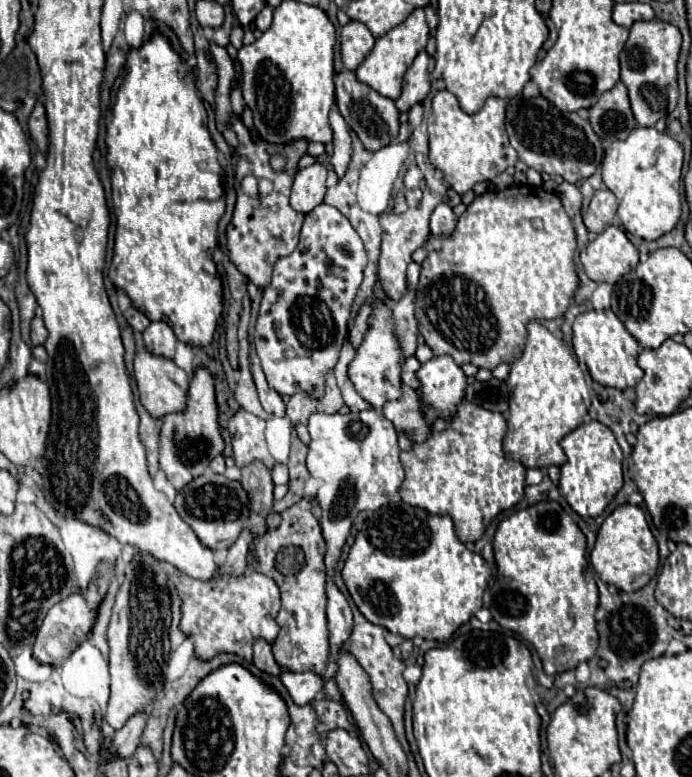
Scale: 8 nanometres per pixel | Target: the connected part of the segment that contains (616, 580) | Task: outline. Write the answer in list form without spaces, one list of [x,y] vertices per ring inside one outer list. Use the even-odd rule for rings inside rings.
[[[630,503],[616,507],[598,531],[596,547],[590,553],[590,561],[600,579],[608,585],[616,585],[620,591],[632,593],[648,585],[648,581],[658,571],[658,543],[646,523],[644,511]]]

